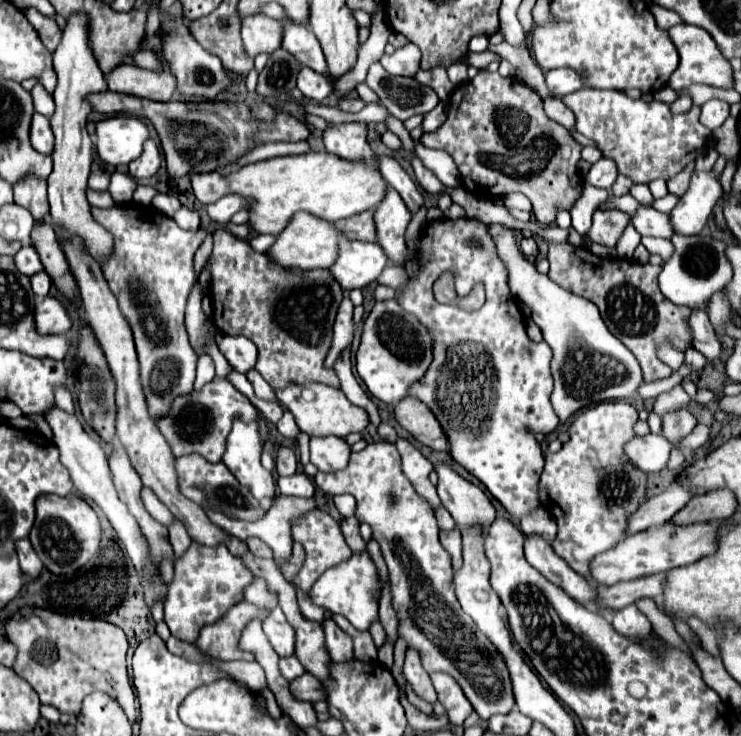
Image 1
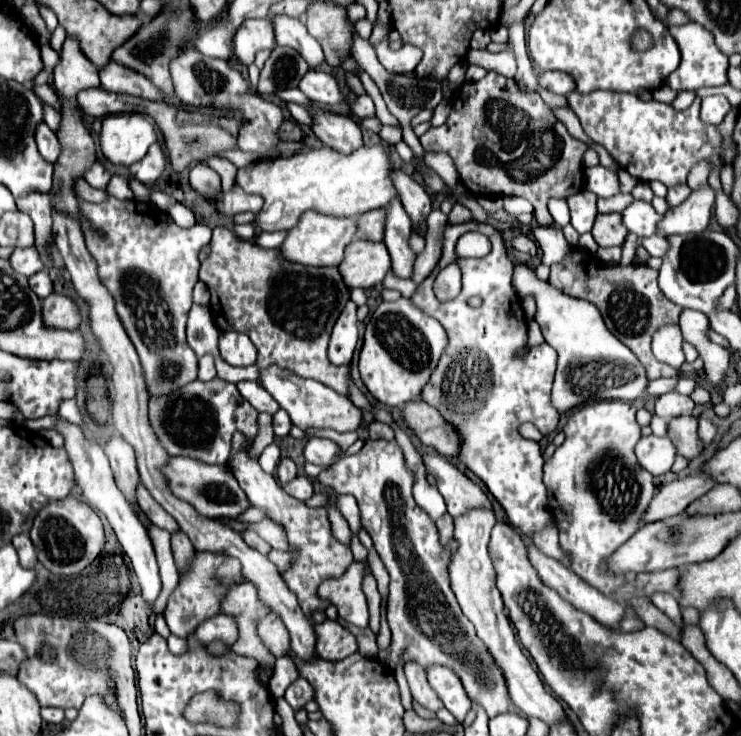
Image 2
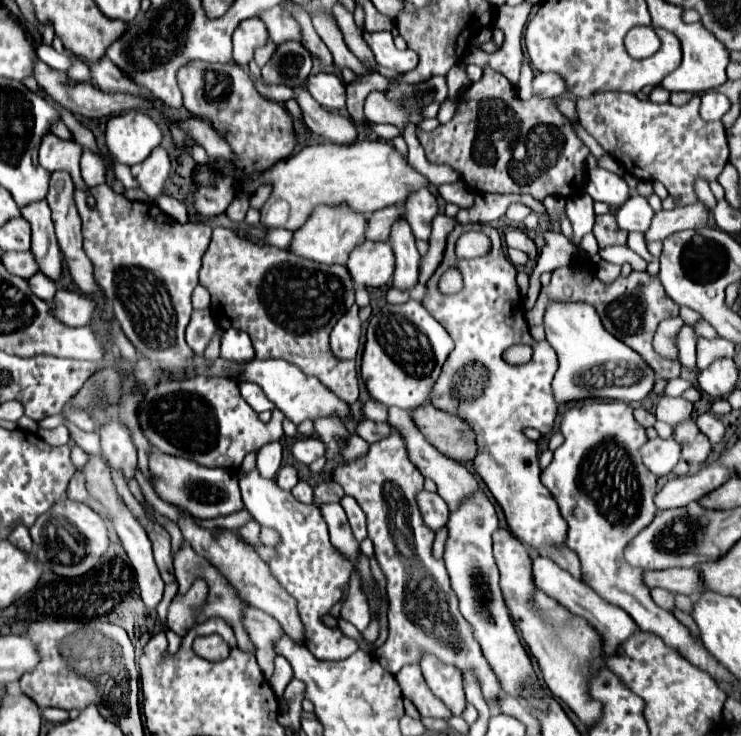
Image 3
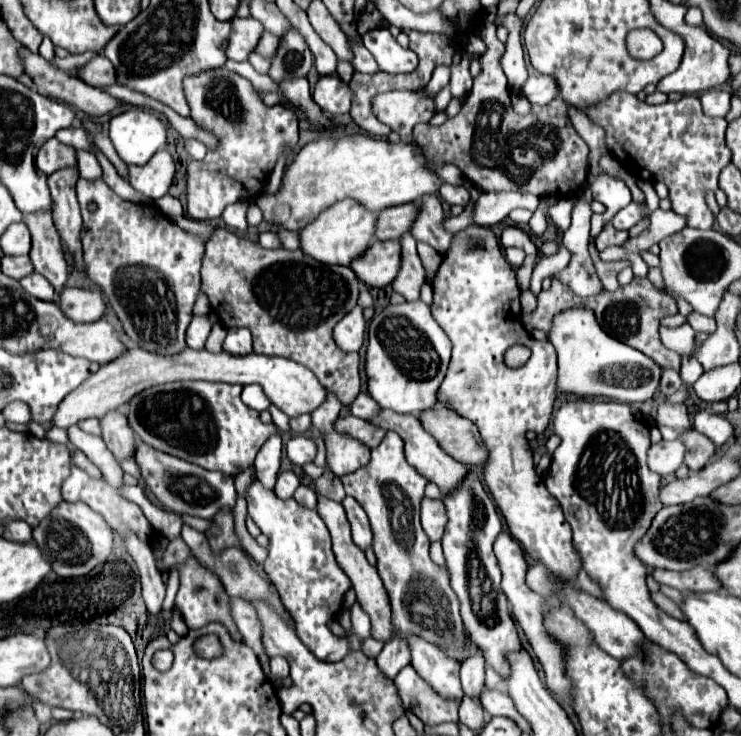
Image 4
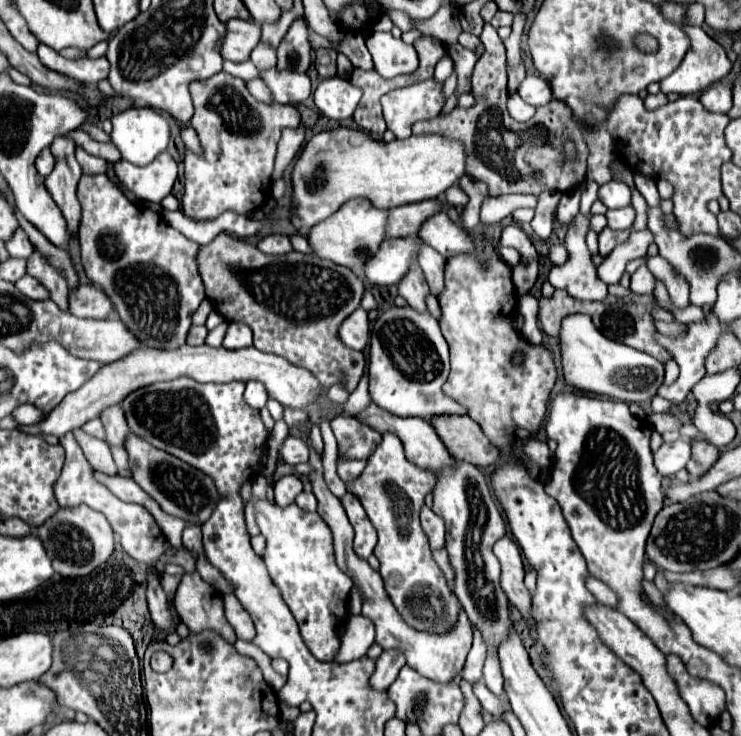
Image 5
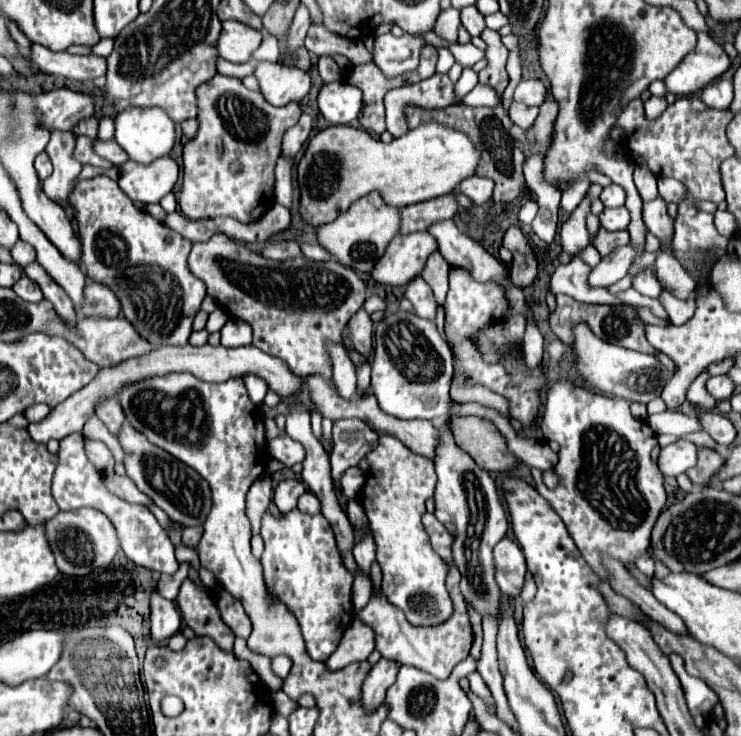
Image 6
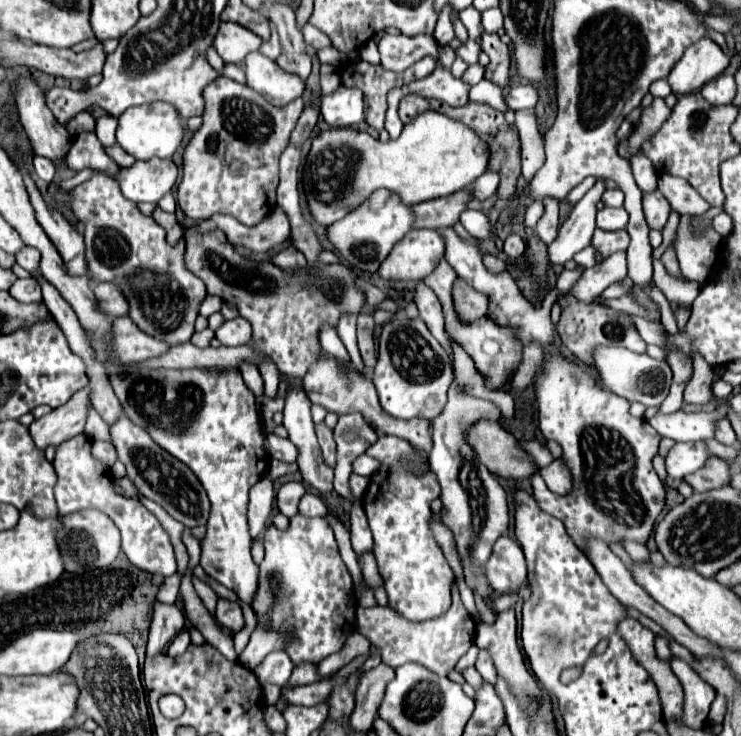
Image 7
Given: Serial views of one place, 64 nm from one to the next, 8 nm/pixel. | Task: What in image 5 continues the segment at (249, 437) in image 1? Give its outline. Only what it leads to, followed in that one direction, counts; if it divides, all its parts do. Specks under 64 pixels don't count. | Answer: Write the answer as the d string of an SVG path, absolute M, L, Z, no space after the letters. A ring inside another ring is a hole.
M268 498L258 500L256 522L266 538L264 564L278 590L284 592L284 602L298 622L304 644L318 660L334 660L340 648L336 628L346 620L348 594L354 584L350 576L336 566L328 524L318 512L302 512L296 504L282 508Z

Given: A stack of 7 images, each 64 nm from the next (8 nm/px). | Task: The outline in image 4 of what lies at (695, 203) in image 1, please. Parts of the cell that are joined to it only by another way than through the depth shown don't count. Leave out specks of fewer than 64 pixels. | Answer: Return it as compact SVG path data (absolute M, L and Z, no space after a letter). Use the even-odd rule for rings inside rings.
M654 210L650 216L650 226L638 236L626 242L626 246L634 252L640 250L648 250L652 244L658 244L660 240L664 240L666 236L680 232L682 228L686 228L686 216L678 216L674 210Z

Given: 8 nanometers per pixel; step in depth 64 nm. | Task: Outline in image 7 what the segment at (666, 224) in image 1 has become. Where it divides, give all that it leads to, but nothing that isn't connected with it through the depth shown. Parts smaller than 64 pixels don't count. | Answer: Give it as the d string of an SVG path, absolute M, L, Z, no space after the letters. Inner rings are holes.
M602 208L596 214L596 224L602 230L624 230L628 224L628 212L624 208Z

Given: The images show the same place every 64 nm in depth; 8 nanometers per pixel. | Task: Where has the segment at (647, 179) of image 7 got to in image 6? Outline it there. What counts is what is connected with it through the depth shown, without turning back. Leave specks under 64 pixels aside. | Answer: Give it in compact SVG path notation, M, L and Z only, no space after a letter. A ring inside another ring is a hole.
M640 164L636 166L636 170L634 170L634 182L636 182L636 188L638 188L638 192L640 192L640 196L642 196L644 202L658 198L656 178L654 178L654 174L646 166L640 166Z

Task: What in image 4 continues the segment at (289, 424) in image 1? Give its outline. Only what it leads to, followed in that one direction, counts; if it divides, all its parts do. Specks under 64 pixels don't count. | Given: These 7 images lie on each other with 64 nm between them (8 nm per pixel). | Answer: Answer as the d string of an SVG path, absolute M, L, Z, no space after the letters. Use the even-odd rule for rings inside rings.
M226 382L160 384L134 396L126 406L126 416L130 428L152 448L234 478L254 462L262 444L278 434L274 424L262 424L258 412L240 400L240 392L242 386Z

